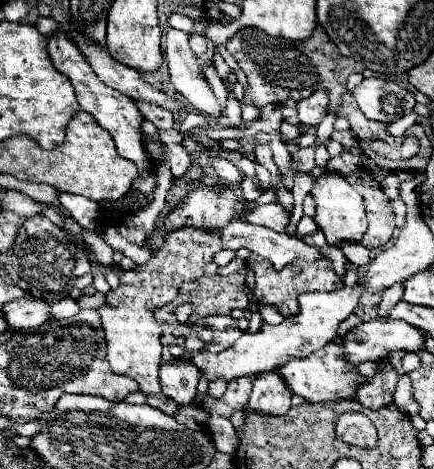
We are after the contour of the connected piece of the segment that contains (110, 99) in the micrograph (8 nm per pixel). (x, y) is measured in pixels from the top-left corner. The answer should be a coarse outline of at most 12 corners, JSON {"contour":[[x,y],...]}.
{"contour":[[57,31],[49,57],[79,107],[111,133],[117,153],[137,165],[127,197],[153,199],[157,185],[145,151],[143,115],[113,91]]}

